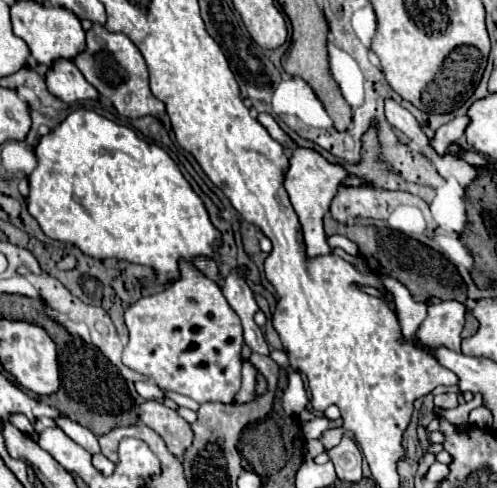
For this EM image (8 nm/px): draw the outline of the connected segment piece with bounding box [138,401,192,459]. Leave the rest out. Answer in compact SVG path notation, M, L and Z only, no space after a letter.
M144 401L144 405L140 405L138 409L138 419L150 429L154 429L168 445L168 451L178 459L192 443L190 423L176 415L176 411L164 407L160 401Z

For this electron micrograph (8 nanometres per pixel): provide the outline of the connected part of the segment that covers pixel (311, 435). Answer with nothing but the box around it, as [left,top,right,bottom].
[303,417,332,440]

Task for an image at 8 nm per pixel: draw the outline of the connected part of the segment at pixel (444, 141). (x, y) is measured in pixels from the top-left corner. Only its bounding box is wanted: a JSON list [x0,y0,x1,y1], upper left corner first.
[430,117,468,153]

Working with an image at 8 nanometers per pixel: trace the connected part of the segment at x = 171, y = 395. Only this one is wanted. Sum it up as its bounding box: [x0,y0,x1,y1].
[164,391,198,409]

